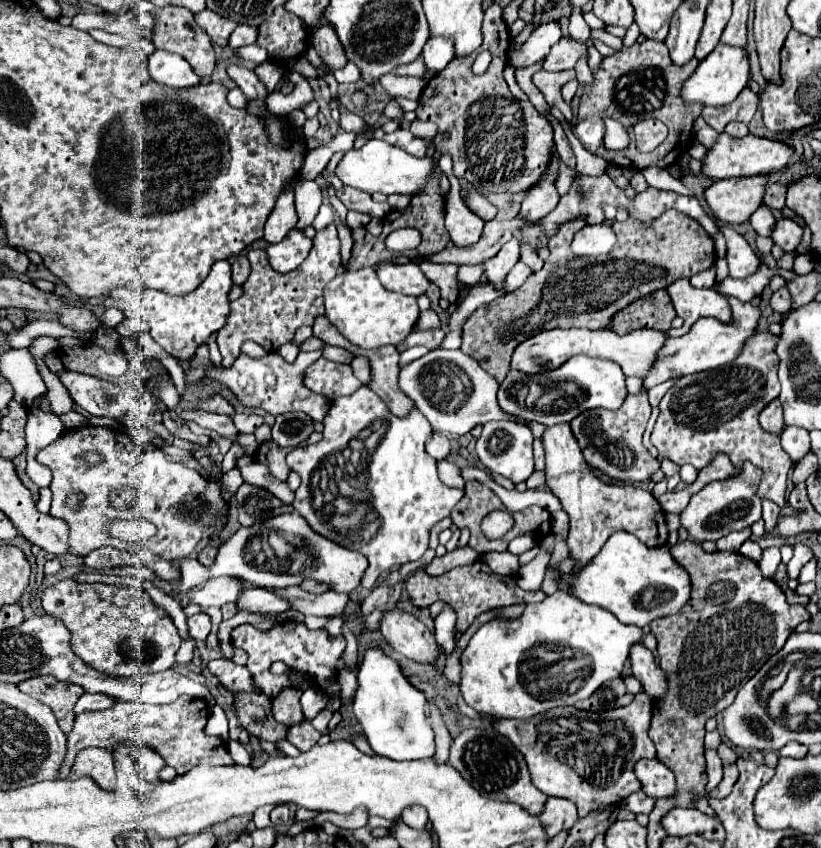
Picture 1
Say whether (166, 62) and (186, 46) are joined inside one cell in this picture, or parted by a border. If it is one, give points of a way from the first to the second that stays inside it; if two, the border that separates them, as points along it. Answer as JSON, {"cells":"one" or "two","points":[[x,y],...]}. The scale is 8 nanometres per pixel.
{"cells":"two","points":[[156,49],[180,54],[189,62],[195,74],[204,81]]}

